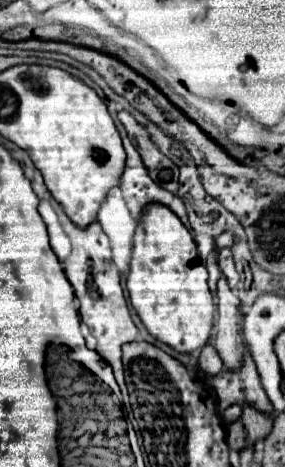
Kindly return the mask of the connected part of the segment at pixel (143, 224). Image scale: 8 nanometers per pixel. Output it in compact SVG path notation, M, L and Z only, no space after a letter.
M151 204L141 222L137 224L135 232L135 244L133 244L133 256L131 256L131 270L127 276L127 288L131 306L135 308L137 316L141 318L143 326L151 336L155 336L159 342L171 346L173 350L181 354L195 354L201 352L201 348L209 342L213 336L215 326L215 304L211 290L207 286L207 268L197 256L197 246L189 234L189 230L181 224L181 220L165 206Z

